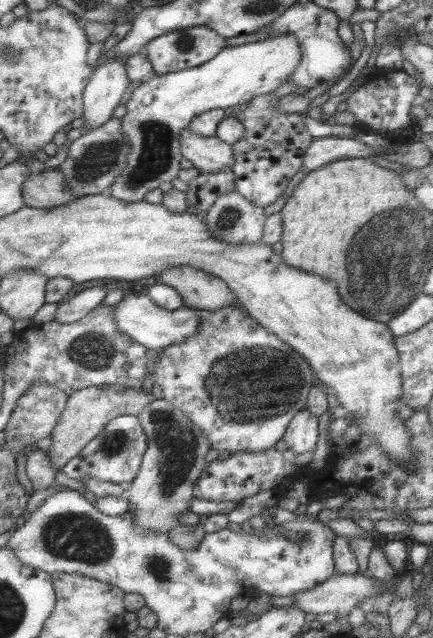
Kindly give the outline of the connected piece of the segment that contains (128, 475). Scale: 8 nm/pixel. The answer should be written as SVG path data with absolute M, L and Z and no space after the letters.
M120 416L107 425L107 429L92 441L84 452L63 470L72 479L103 480L130 486L139 477L148 452L148 435L142 420Z

